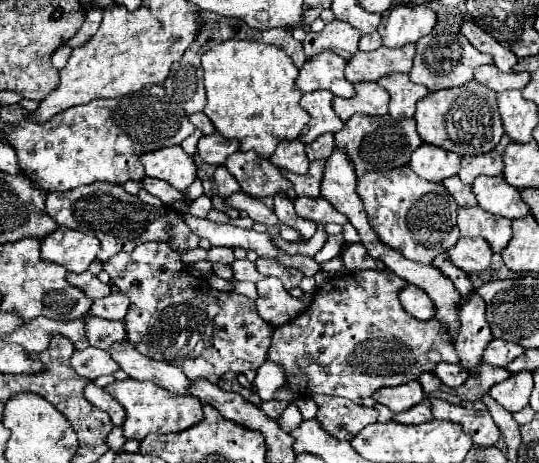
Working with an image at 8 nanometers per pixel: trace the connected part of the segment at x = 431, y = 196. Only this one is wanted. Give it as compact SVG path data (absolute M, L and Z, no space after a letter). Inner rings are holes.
M409 166L361 174L357 178L357 194L379 240L413 262L431 264L459 240L457 202L453 196L445 186L417 178Z

